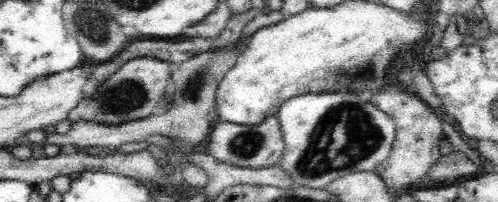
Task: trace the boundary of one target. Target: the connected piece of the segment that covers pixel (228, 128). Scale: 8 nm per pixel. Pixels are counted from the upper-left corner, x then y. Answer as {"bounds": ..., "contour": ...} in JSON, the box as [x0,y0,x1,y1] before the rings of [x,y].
{"bounds":[206,116,284,169],"contour":[[[270,116],[264,122],[254,126],[233,124],[226,121],[214,124],[206,154],[212,155],[220,163],[234,167],[260,169],[277,165],[284,147],[280,121],[277,116]]]}

